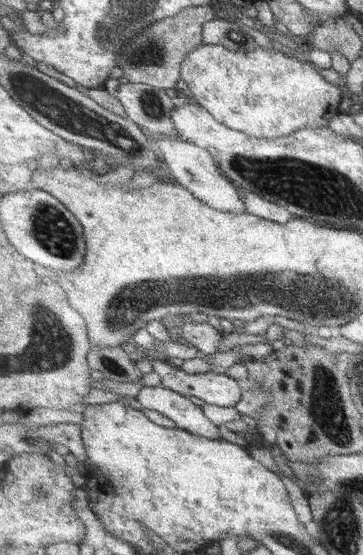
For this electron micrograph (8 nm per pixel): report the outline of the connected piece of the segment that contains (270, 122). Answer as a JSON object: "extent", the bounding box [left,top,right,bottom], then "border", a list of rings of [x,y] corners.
{"extent":[181,43,342,140],"border":[[[204,43],[197,51],[190,53],[181,68],[181,79],[187,85],[187,88],[191,91],[192,95],[195,97],[198,104],[205,107],[210,113],[212,113],[215,119],[218,119],[219,123],[225,124],[229,129],[235,131],[245,132],[248,136],[253,138],[268,138],[271,140],[280,139],[286,135],[286,137],[296,133],[298,129],[304,128],[320,128],[328,127],[330,121],[340,115],[342,99],[342,89],[338,89],[339,84],[332,85],[328,83],[313,65],[308,65],[308,63],[302,63],[298,59],[288,57],[285,53],[279,53],[273,49],[261,49],[259,47],[254,53],[246,53],[240,51],[229,51],[226,47],[221,45],[212,45]]]}

